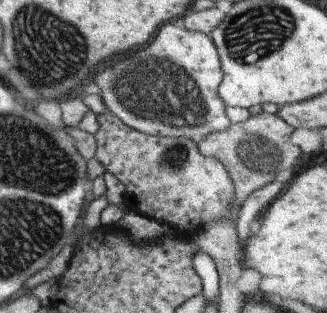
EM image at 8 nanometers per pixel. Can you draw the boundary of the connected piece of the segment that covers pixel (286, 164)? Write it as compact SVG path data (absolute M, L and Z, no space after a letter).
M263 112L251 115L247 121L230 125L226 131L204 137L197 143L197 149L204 156L217 159L228 168L230 179L234 181L234 205L239 209L252 192L272 183L281 171L294 167L298 147L290 142L293 132L294 127L286 121L277 115Z

